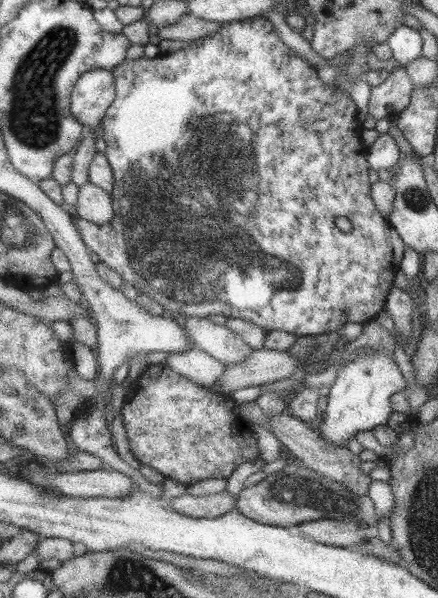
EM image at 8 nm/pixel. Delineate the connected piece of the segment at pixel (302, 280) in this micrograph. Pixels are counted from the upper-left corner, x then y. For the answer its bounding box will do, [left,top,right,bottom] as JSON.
[73,16,405,337]

